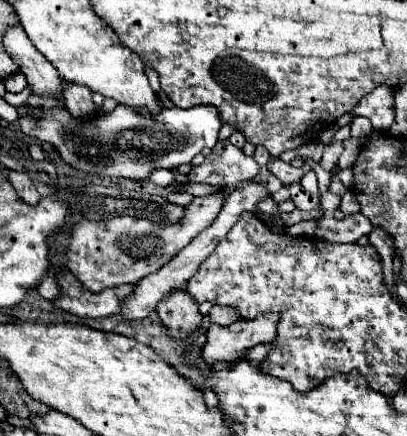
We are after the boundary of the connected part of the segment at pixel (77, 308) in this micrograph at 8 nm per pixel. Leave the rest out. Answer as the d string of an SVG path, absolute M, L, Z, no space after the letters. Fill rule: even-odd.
M83 289L79 299L71 299L71 297L67 297L67 293L61 293L61 297L55 299L53 303L55 303L55 307L59 307L61 311L67 311L71 315L95 319L95 317L107 317L107 315L119 313L121 299L115 295L113 289L103 289L101 293L91 293L91 291Z

